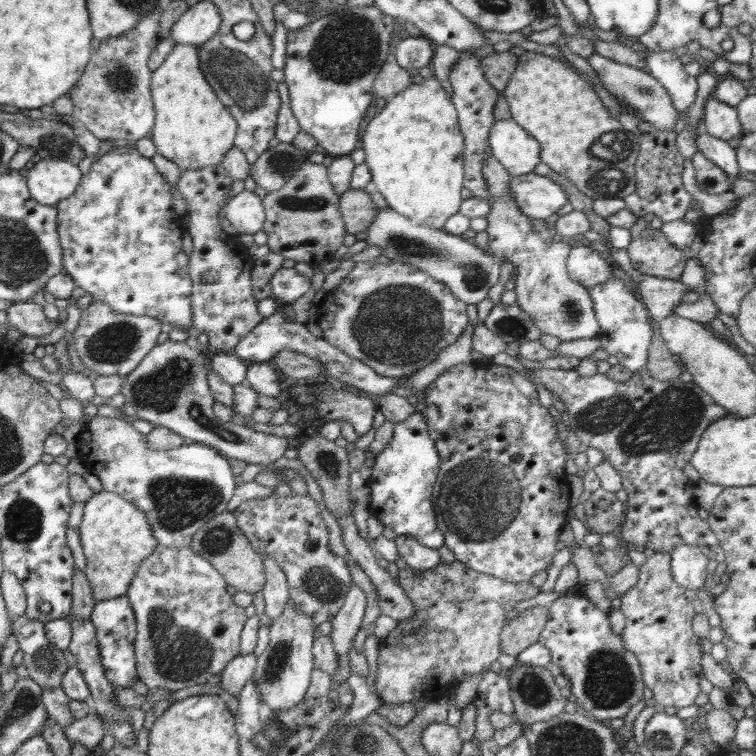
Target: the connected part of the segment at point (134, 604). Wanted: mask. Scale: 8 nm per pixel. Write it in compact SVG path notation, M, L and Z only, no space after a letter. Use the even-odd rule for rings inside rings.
M158 544L152 554L140 563L125 596L136 619L134 648L137 678L148 688L176 691L186 686L205 684L208 678L220 674L230 660L240 655L241 632L248 616L246 608L236 605L226 588L226 579L208 560L189 547L165 548Z

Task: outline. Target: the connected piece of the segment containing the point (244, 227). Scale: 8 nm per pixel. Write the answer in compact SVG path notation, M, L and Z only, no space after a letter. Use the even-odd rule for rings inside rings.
M244 189L226 203L222 214L230 221L235 232L256 234L265 222L262 200L254 191Z

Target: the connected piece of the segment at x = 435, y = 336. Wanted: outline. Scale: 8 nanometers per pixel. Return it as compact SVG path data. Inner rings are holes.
M387 258L356 263L337 290L326 291L316 306L317 314L313 320L320 326L322 338L388 378L412 376L416 370L434 361L438 353L454 343L468 326L467 304L458 300L448 285L436 281L416 266Z

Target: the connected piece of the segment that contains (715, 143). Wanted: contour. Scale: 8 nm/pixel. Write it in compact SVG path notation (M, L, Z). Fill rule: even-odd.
M706 134L698 135L696 146L708 160L711 160L718 168L722 168L728 174L729 188L740 178L740 167L737 161L736 149L728 145L727 141L720 140Z

